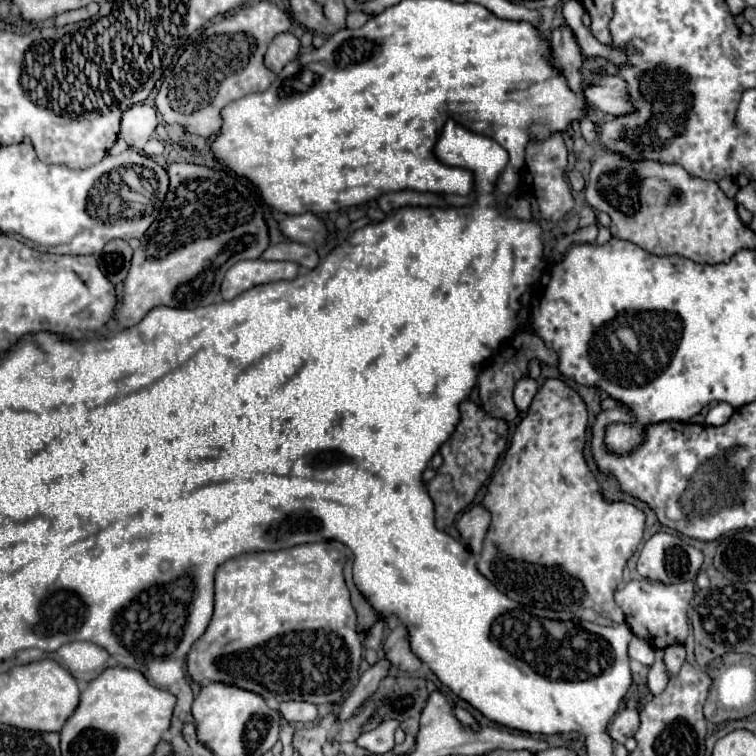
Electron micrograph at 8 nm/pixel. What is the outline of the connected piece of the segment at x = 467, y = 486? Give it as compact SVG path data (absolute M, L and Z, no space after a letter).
M473 401L461 403L461 421L453 433L455 435L451 435L451 439L441 447L443 465L439 467L437 475L427 483L427 493L435 503L435 525L441 531L451 525L465 507L473 503L477 491L491 475L497 457L507 445L507 423L503 423L501 419L491 419Z

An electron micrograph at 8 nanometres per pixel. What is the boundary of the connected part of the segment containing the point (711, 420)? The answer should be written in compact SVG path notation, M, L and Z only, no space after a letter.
M719 403L719 405L711 407L709 413L705 415L705 425L723 425L723 423L729 421L733 411L735 409L729 403Z

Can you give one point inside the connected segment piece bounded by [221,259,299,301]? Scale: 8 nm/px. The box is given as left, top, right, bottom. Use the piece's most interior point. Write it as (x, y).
(246, 274)

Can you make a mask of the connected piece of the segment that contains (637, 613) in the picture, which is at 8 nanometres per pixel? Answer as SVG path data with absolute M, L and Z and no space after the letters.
M635 579L629 581L625 587L617 589L615 593L615 603L621 607L625 613L625 621L633 635L639 639L647 641L655 649L665 649L669 645L683 645L687 639L687 593L689 601L695 593L695 583L693 581L683 581L677 585L665 585L665 583L653 583L645 579Z

